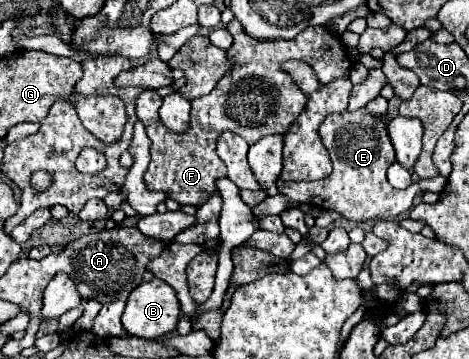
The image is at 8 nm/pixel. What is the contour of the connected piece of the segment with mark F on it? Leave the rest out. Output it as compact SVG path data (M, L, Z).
M233 18L227 24L233 36L233 46L227 50L229 60L233 60L233 70L229 76L221 78L219 84L201 98L191 102L191 126L185 132L165 130L159 118L161 96L155 90L147 90L137 96L137 118L145 124L147 136L151 140L151 162L143 176L147 190L165 192L171 200L179 204L201 206L217 192L217 180L225 178L225 164L215 152L217 136L225 130L237 132L249 144L269 134L285 134L295 118L307 104L307 96L297 88L293 78L281 70L285 60L307 62L321 84L329 84L337 78L349 76L351 60L337 34L331 34L323 26L311 26L299 32L293 40L259 40L245 34L243 26Z

